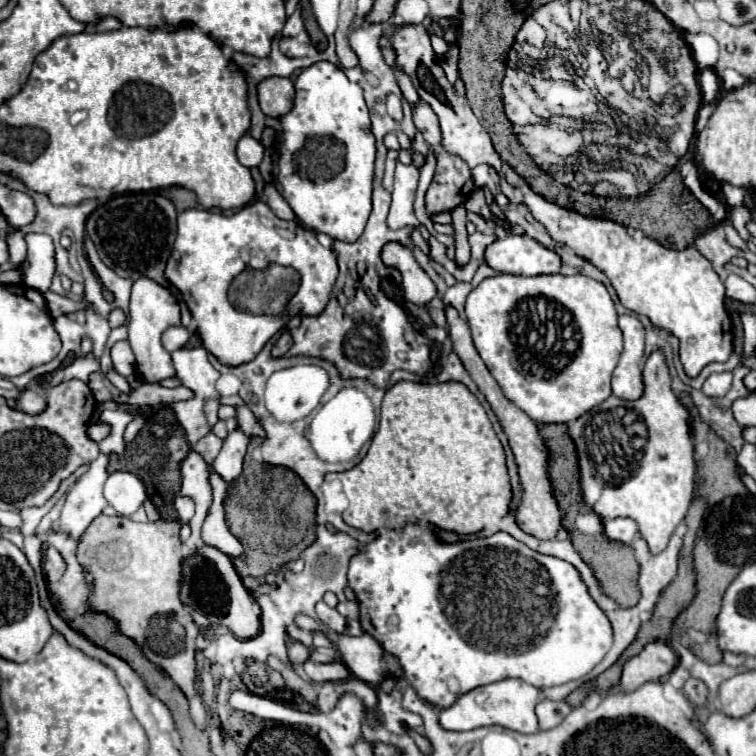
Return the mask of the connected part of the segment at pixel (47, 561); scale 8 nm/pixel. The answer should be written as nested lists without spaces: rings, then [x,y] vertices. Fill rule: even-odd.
[[[49,547],[49,549],[45,551],[45,559],[43,559],[43,571],[45,571],[47,581],[49,581],[51,585],[57,583],[57,581],[63,577],[65,569],[67,569],[67,563],[65,563],[65,559],[61,557],[61,553],[59,553],[57,549]]]

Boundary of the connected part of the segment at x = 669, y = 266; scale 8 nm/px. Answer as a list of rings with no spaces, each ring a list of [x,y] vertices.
[[[523,185],[521,193],[531,215],[545,225],[555,241],[565,243],[609,277],[619,301],[627,309],[647,315],[655,327],[663,327],[679,337],[679,357],[689,377],[697,377],[707,363],[729,359],[733,353],[733,333],[725,311],[725,285],[715,273],[713,263],[695,245],[673,251],[649,237],[633,239],[621,223],[581,217],[581,213],[561,209],[533,193],[529,185]]]

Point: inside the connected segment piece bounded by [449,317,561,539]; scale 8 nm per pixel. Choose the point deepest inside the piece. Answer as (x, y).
(538, 515)

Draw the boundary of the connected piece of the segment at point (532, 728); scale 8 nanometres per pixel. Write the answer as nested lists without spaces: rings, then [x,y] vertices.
[[[503,679],[503,681],[477,687],[461,695],[455,705],[441,711],[439,723],[441,727],[449,731],[469,731],[469,729],[477,729],[485,725],[499,725],[499,727],[505,727],[517,733],[537,733],[539,725],[537,725],[535,707],[537,707],[539,697],[541,697],[541,691],[525,681]]]

